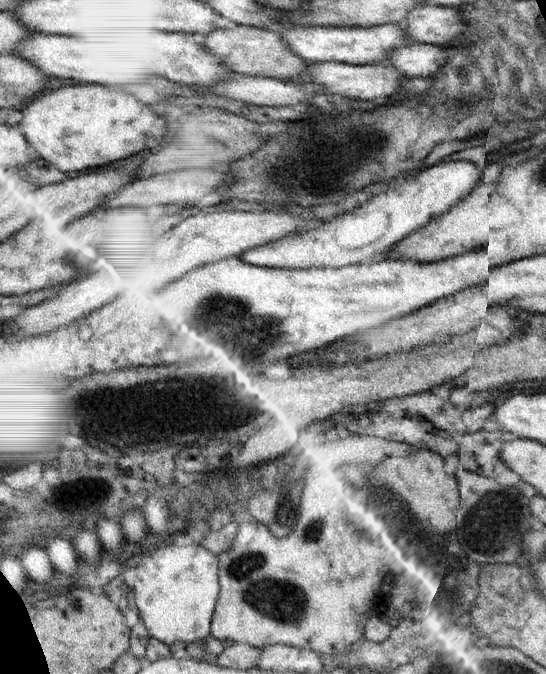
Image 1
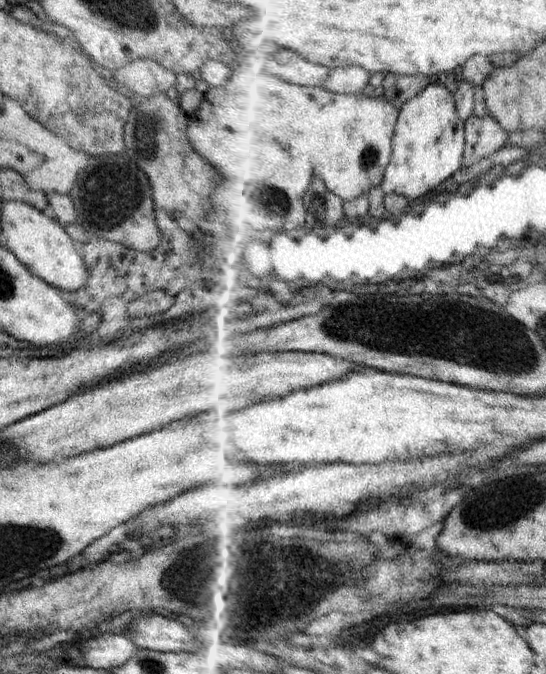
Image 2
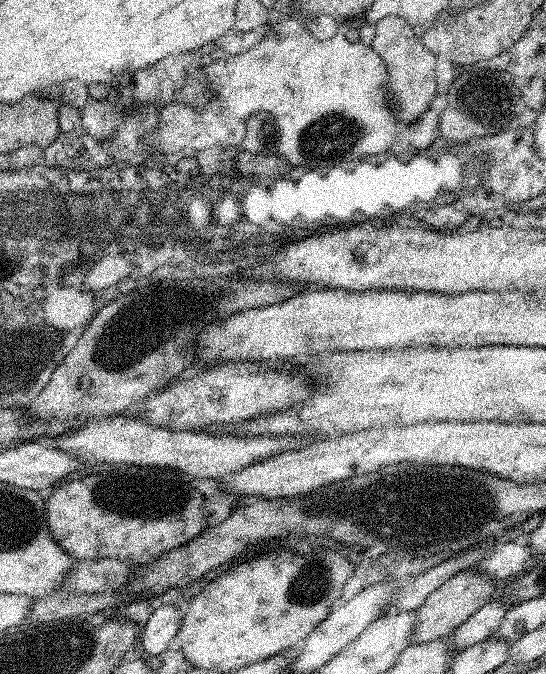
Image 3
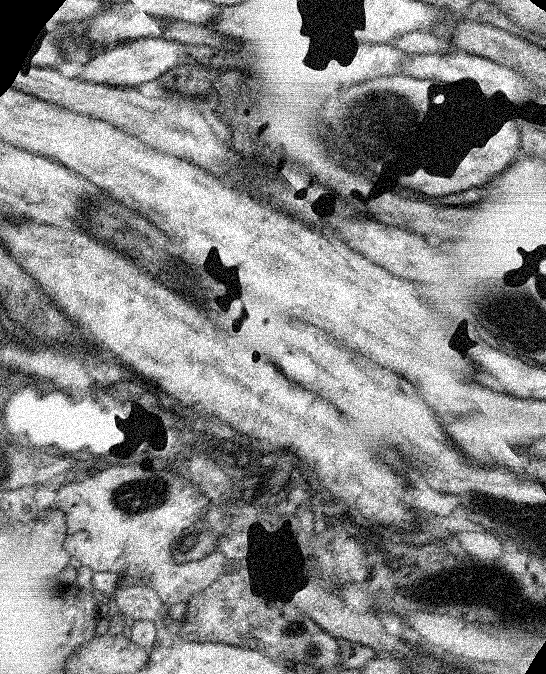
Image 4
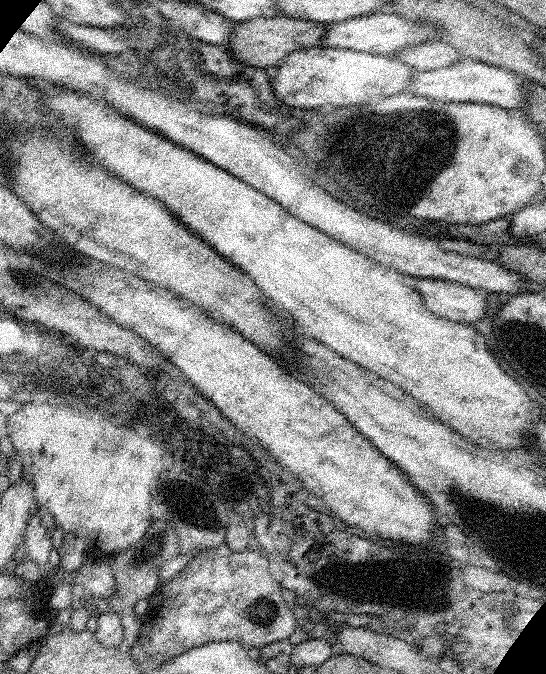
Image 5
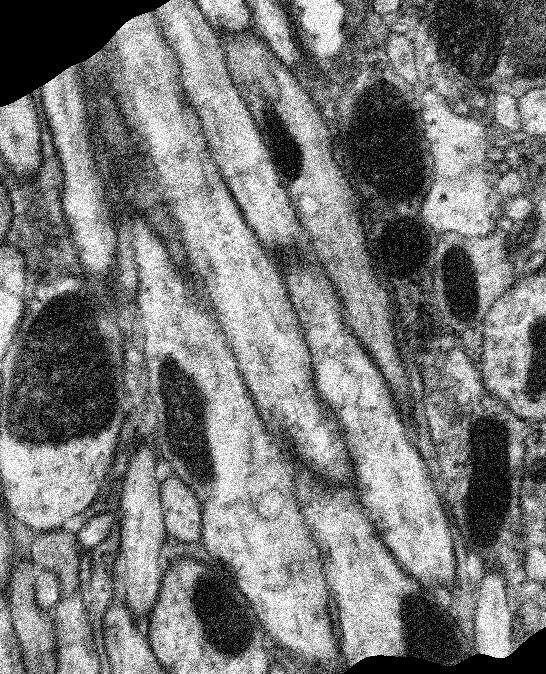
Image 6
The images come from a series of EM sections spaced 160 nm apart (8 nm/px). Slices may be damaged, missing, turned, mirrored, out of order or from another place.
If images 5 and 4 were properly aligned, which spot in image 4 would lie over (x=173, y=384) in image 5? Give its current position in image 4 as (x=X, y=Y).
(x=208, y=415)

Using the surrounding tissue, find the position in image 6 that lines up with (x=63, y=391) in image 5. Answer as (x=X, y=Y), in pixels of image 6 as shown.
(x=395, y=151)

